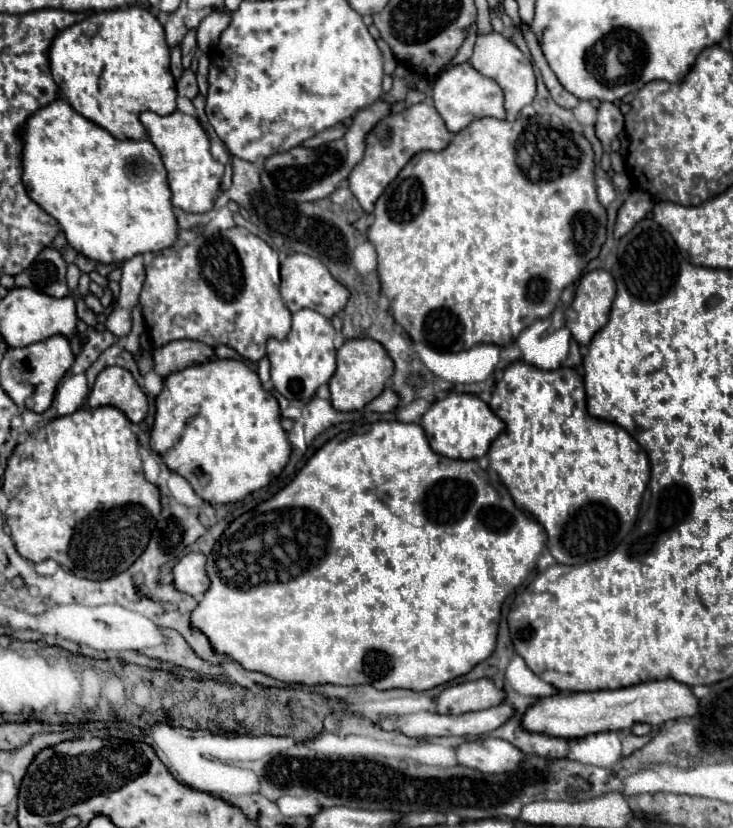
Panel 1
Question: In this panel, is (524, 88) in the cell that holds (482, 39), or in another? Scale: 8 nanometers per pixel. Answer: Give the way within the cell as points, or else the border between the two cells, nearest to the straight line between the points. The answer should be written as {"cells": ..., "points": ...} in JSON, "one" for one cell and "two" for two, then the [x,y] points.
{"cells":"one","points":[[509,63]]}

